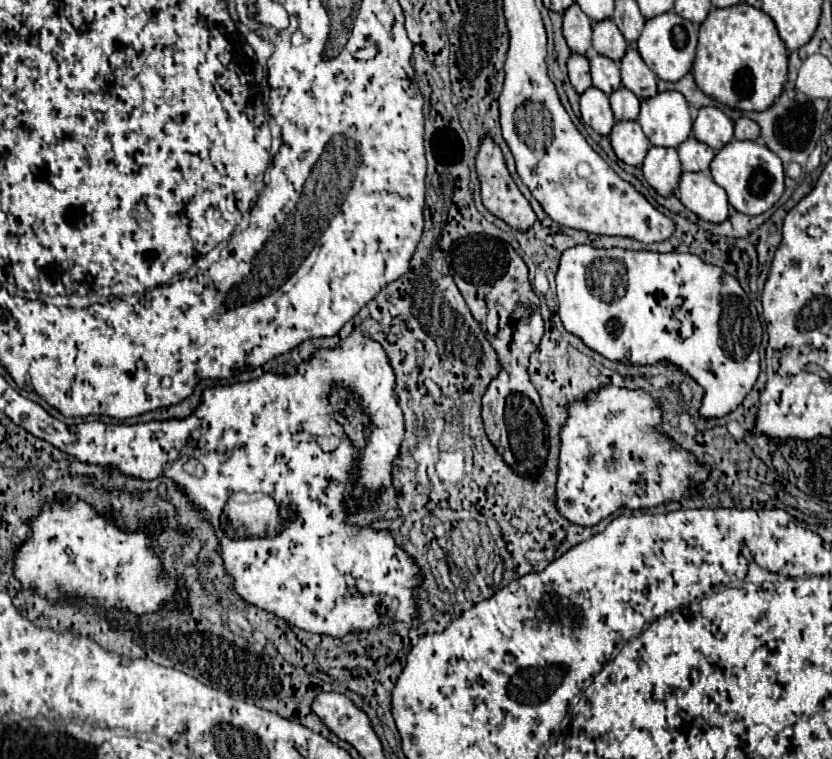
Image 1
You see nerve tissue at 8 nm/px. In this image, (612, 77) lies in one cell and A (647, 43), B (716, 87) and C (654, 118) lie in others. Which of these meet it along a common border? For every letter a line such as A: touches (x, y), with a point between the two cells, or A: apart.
A: apart
B: apart
C: apart

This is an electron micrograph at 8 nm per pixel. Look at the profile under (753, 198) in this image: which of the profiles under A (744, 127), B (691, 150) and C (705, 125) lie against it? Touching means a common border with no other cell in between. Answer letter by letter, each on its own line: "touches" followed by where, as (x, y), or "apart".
A: touches (745, 139)
B: touches (711, 160)
C: touches (724, 144)

